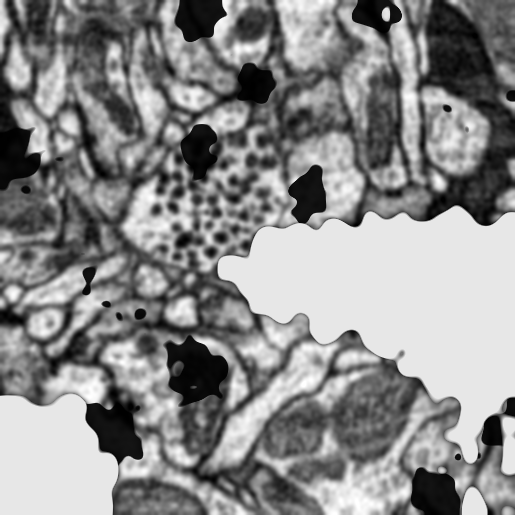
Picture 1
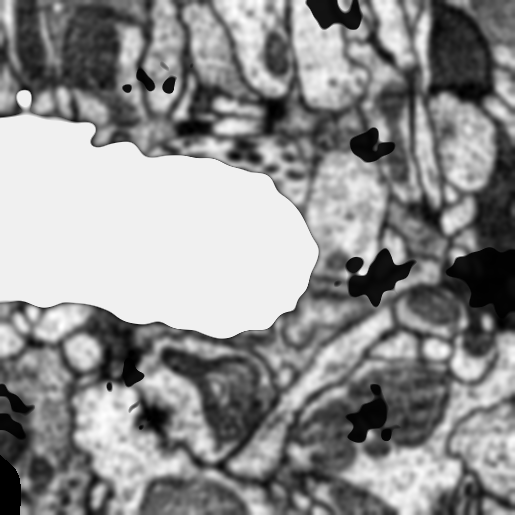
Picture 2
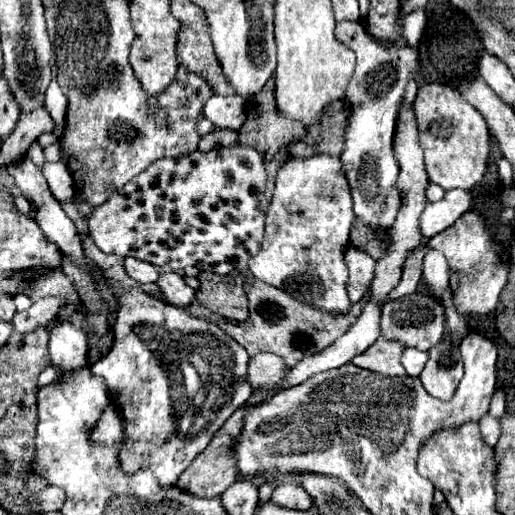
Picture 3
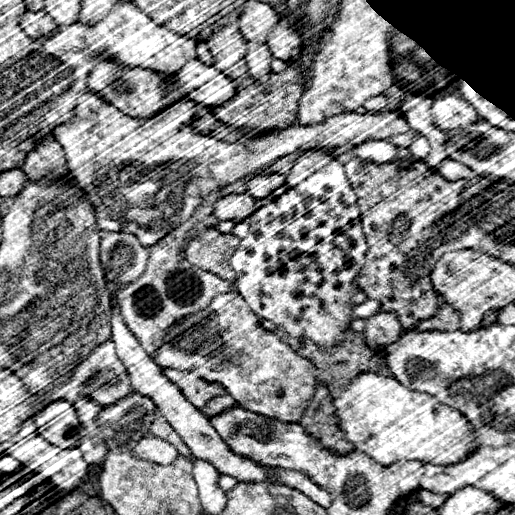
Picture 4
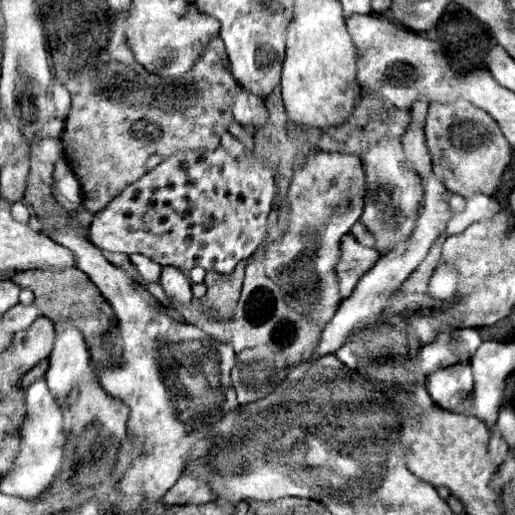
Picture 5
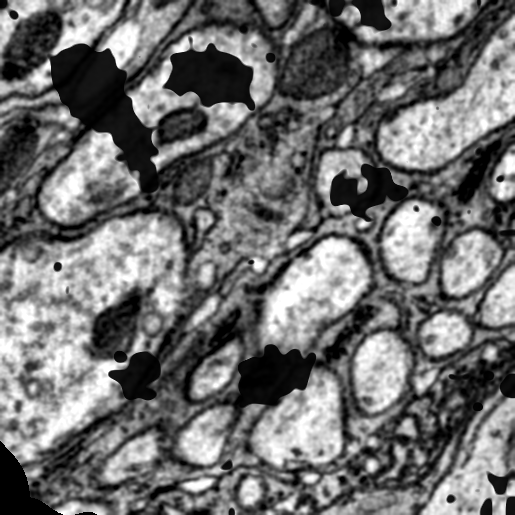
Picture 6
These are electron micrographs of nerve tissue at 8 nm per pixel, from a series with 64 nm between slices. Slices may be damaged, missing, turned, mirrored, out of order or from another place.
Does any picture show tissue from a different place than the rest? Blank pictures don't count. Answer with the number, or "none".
6

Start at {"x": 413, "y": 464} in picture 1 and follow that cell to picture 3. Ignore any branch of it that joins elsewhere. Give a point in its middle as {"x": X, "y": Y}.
{"x": 456, "y": 462}

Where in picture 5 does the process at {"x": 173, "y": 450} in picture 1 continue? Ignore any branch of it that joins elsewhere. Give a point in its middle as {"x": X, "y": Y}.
{"x": 179, "y": 381}

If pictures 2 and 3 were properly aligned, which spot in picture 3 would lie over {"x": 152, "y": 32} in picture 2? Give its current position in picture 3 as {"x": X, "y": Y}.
{"x": 137, "y": 26}

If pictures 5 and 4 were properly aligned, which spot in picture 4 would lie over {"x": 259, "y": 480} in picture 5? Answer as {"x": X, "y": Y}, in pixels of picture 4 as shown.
{"x": 25, "y": 219}

